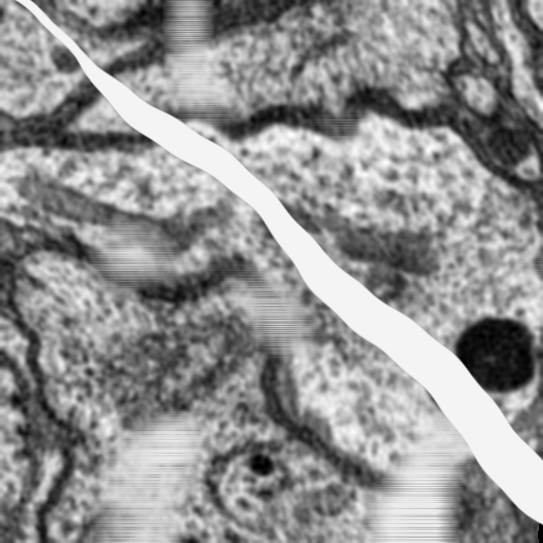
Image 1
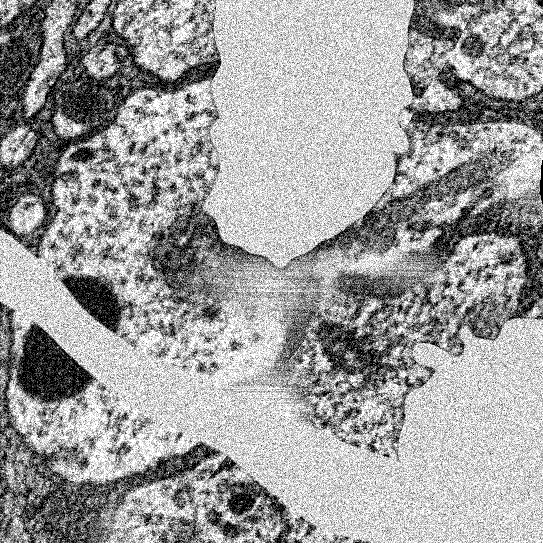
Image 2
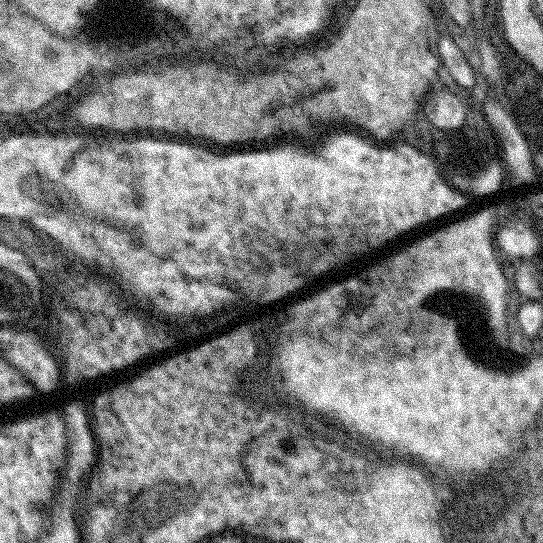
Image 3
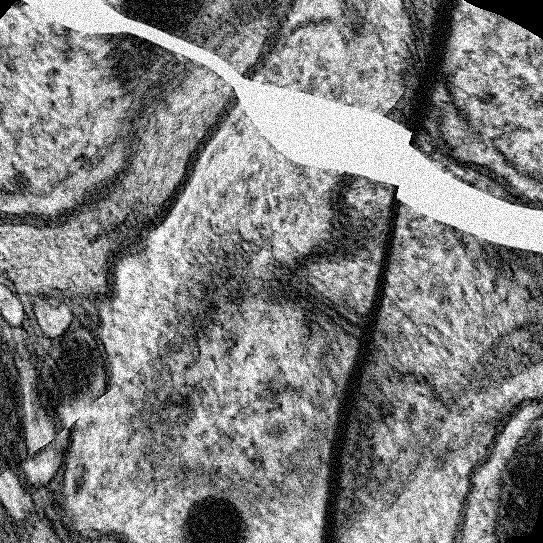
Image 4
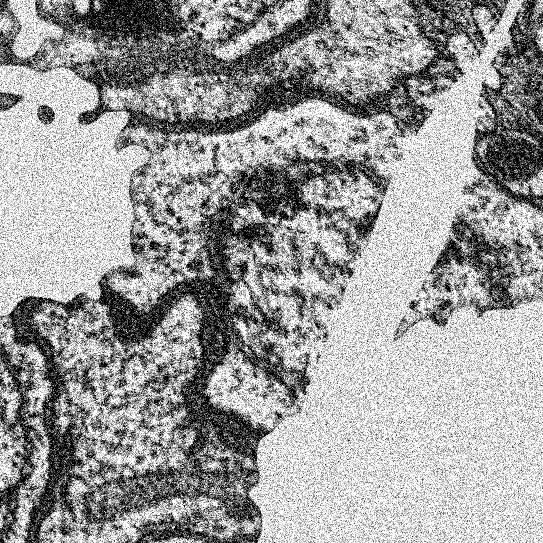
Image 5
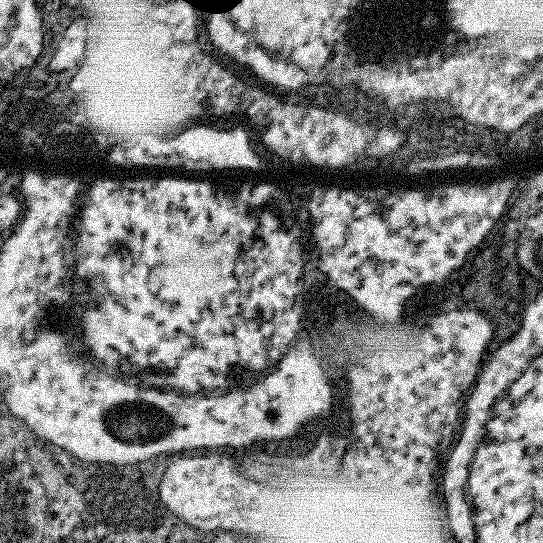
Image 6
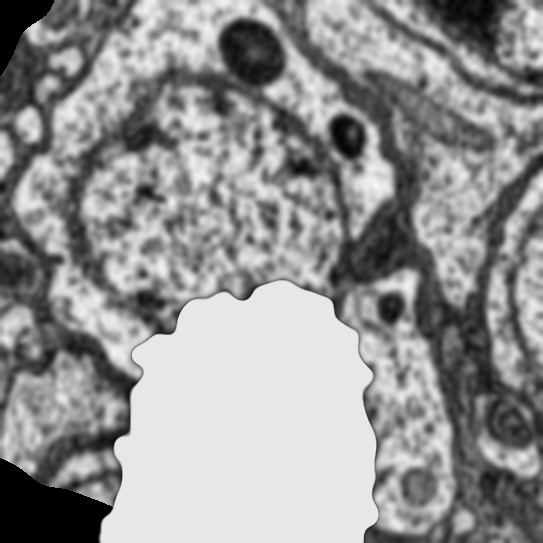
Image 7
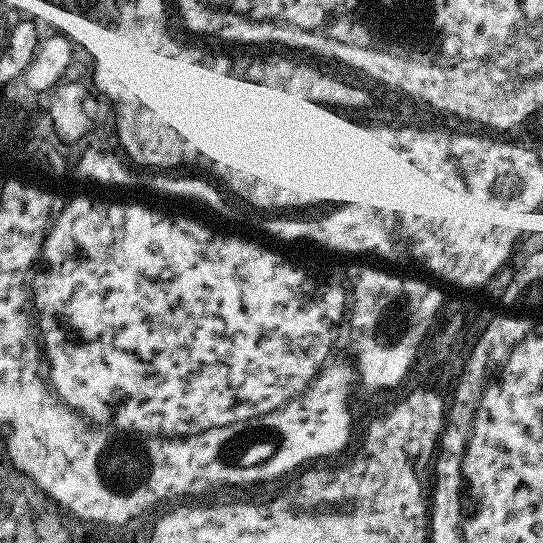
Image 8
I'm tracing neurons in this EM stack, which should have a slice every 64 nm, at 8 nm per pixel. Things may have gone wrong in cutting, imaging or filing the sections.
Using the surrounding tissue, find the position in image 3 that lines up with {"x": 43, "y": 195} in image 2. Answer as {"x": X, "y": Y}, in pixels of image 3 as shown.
{"x": 498, "y": 219}

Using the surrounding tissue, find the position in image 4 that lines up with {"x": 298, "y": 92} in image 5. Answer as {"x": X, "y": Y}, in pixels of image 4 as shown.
{"x": 116, "y": 245}

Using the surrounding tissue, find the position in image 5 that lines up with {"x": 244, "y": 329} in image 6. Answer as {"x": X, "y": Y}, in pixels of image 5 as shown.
{"x": 285, "y": 329}

